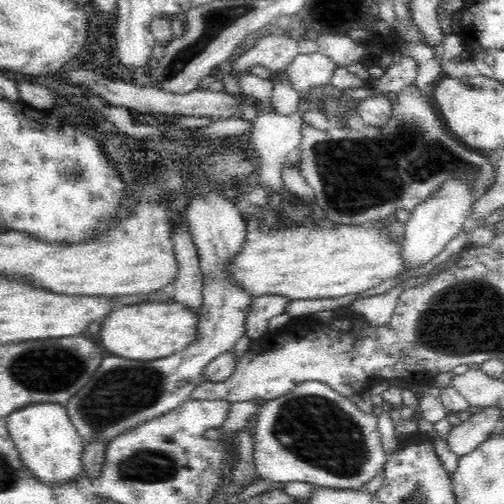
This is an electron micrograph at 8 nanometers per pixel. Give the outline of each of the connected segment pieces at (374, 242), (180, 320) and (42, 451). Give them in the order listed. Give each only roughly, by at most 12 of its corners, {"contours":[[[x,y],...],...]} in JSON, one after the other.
{"contours":[[[387,224],[260,231],[230,277],[251,296],[359,294],[402,274]],[[178,301],[114,308],[107,354],[156,360],[195,340],[199,315]],[[40,401],[5,419],[43,484],[84,471],[84,439],[66,406]]]}

